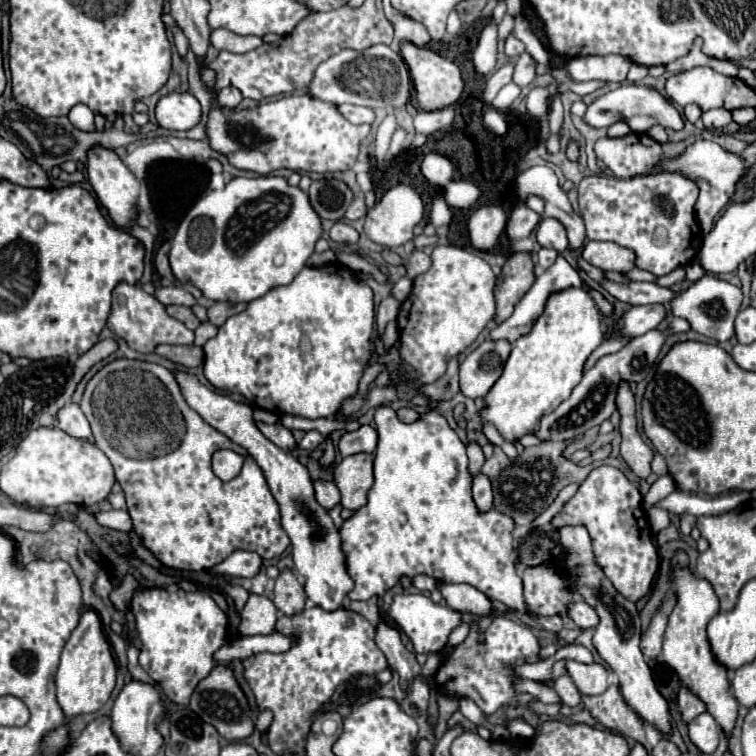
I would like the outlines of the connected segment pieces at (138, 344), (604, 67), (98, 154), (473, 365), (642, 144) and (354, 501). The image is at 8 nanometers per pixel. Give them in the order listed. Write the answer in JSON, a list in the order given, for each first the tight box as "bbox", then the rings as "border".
[{"bbox":[108,284,194,352],"border":[[[118,284],[112,292],[112,314],[108,318],[108,328],[124,338],[132,350],[152,352],[158,344],[194,344],[194,332],[188,330],[182,322],[166,314],[166,306],[158,302],[152,294],[144,292],[140,286]]]},{"bbox":[566,54,632,82],"border":[[[622,54],[608,56],[576,56],[566,68],[576,82],[602,80],[602,82],[626,82],[626,74],[632,66],[632,60]]]},{"bbox":[86,146,138,230],"border":[[[94,146],[90,148],[90,152],[86,152],[88,162],[86,162],[86,172],[88,172],[88,180],[98,196],[98,200],[102,202],[102,206],[108,210],[110,218],[122,226],[124,230],[130,230],[130,226],[136,222],[138,210],[136,210],[136,202],[138,202],[138,180],[134,178],[134,174],[126,168],[126,164],[118,158],[118,154],[110,148],[102,148],[102,146]]]},{"bbox":[460,340,512,398],"border":[[[484,340],[460,362],[460,390],[468,398],[482,398],[502,374],[512,346],[506,340]]]},{"bbox":[594,132,662,178],"border":[[[636,132],[624,138],[600,138],[594,146],[594,152],[618,178],[644,174],[662,160],[660,144],[654,142],[648,134]]]},{"bbox":[334,454,374,510],"border":[[[352,454],[334,466],[334,482],[342,494],[342,508],[358,510],[374,484],[374,454]]]}]

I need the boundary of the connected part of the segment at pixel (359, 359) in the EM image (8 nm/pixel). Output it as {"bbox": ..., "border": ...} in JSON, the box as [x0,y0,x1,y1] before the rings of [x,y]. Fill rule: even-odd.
{"bbox":[204,262,376,420],"border":[[[332,262],[332,264],[326,264],[322,268],[302,268],[300,274],[292,280],[292,284],[270,290],[266,296],[250,302],[244,312],[240,312],[236,316],[230,316],[226,320],[226,324],[218,328],[218,334],[204,344],[204,352],[206,352],[206,360],[204,360],[204,370],[206,372],[204,372],[204,376],[210,380],[212,386],[216,386],[220,390],[242,394],[250,404],[254,404],[258,408],[264,408],[268,412],[274,412],[274,414],[290,414],[290,416],[302,416],[302,418],[312,418],[312,420],[314,418],[328,418],[328,416],[332,416],[332,414],[336,414],[340,410],[344,400],[358,394],[358,384],[360,384],[360,378],[364,374],[364,368],[370,364],[370,358],[376,352],[376,344],[374,344],[374,296],[372,296],[372,290],[364,282],[360,282],[354,276],[354,272],[348,270],[340,262]],[[304,338],[310,342],[308,352],[302,352],[302,348],[300,348]]]}

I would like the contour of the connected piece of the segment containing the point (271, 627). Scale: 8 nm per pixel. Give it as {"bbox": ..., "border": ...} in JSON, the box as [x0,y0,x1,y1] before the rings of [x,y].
{"bbox":[238,594,278,636],"border":[[[250,594],[250,600],[246,602],[242,610],[242,622],[238,626],[238,632],[242,636],[256,636],[256,634],[274,634],[276,632],[276,620],[278,610],[274,602],[266,596]]]}

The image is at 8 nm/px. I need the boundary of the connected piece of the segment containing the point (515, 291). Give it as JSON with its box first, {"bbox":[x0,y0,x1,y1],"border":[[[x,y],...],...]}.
{"bbox":[494,252,534,324],"border":[[[514,252],[508,262],[502,266],[502,274],[498,276],[494,296],[496,296],[496,324],[510,318],[514,306],[534,284],[534,262],[530,254]]]}

